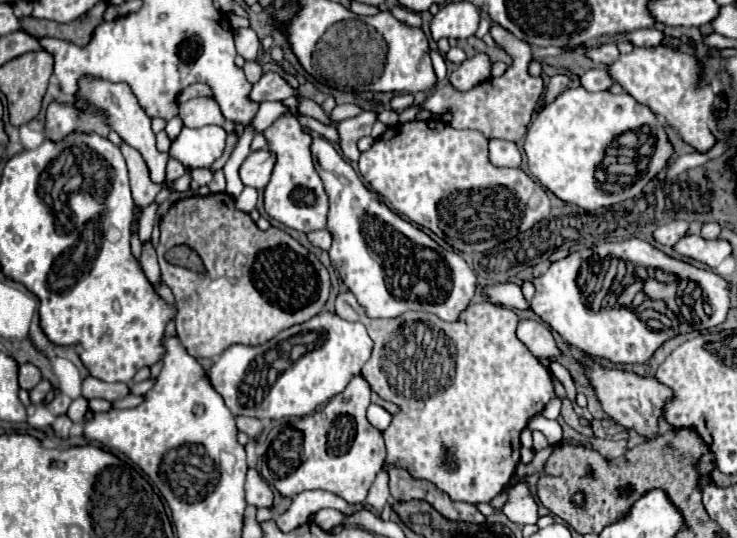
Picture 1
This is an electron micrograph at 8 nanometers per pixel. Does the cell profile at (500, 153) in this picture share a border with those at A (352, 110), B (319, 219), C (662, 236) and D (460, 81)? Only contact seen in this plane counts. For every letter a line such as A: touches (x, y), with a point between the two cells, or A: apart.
A: apart
B: apart
C: apart
D: apart

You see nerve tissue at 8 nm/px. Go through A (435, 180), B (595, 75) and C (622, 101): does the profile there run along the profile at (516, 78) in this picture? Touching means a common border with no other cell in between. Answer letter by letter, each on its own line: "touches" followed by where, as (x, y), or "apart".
A: touches (469, 129)
B: apart
C: touches (531, 120)

